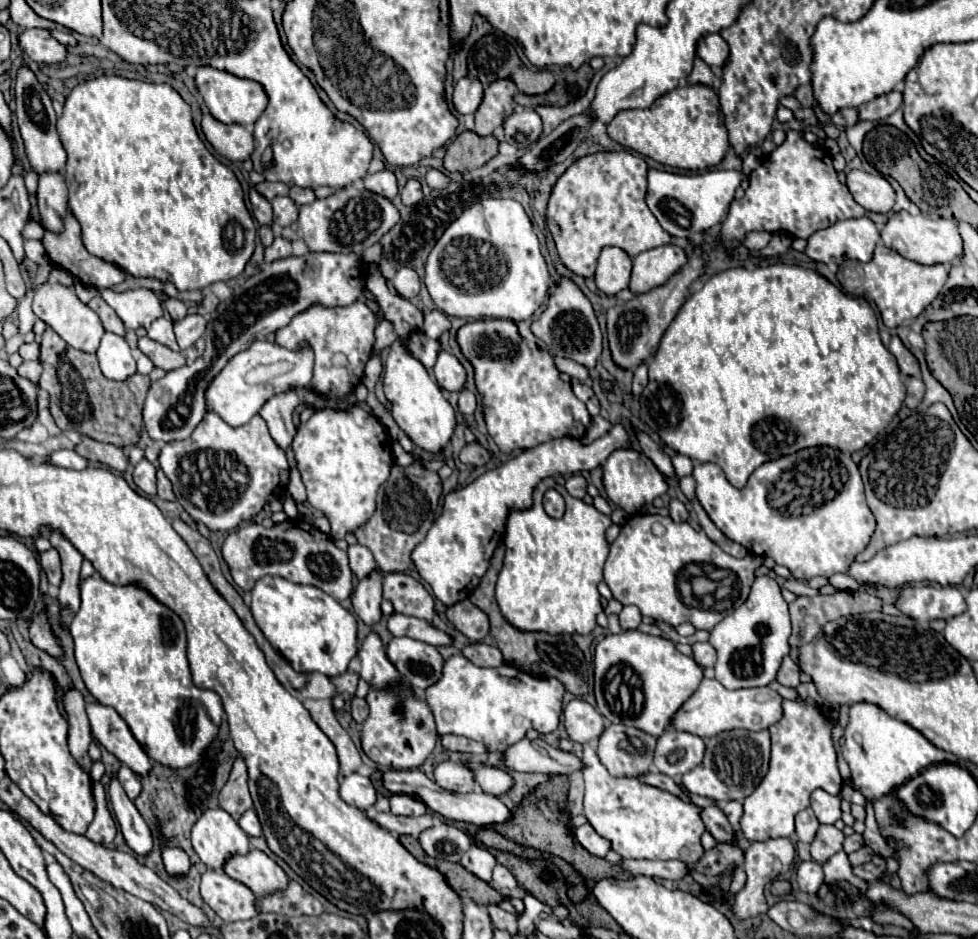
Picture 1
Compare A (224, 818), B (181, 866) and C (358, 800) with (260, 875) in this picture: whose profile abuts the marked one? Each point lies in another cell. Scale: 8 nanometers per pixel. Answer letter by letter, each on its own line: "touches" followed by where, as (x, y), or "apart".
A: touches (233, 856)
B: apart
C: apart

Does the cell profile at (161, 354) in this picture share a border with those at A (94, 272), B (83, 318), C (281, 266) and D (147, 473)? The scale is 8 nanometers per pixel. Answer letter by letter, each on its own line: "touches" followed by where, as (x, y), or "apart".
A: apart
B: apart
C: touches (177, 368)
D: apart

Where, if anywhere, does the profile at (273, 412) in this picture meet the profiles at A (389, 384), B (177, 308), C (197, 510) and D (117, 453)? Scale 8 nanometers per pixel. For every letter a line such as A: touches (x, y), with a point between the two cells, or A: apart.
A: apart
B: apart
C: touches (270, 432)
D: apart

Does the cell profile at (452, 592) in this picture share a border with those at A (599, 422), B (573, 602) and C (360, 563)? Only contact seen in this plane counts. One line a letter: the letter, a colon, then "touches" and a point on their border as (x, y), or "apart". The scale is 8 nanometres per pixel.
A: touches (593, 440)
B: touches (526, 507)
C: apart

